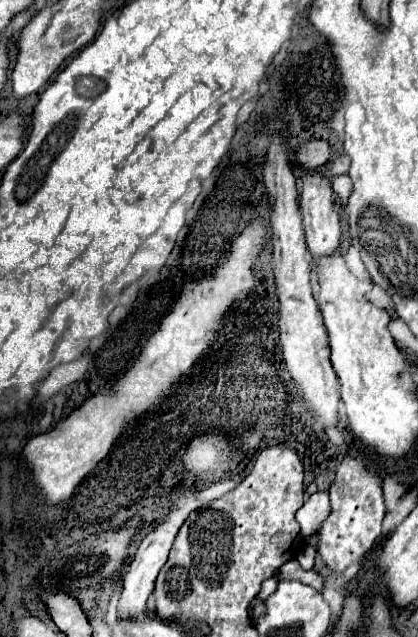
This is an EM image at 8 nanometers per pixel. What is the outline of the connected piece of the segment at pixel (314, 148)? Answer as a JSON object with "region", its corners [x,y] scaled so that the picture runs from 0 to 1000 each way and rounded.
{"region":[[[751,220],[751,223],[737,223],[727,226],[718,235],[713,235],[713,254],[727,261],[727,264],[746,264],[746,267],[761,267],[766,261],[775,261],[789,248],[794,248],[794,229],[775,220]]]}

